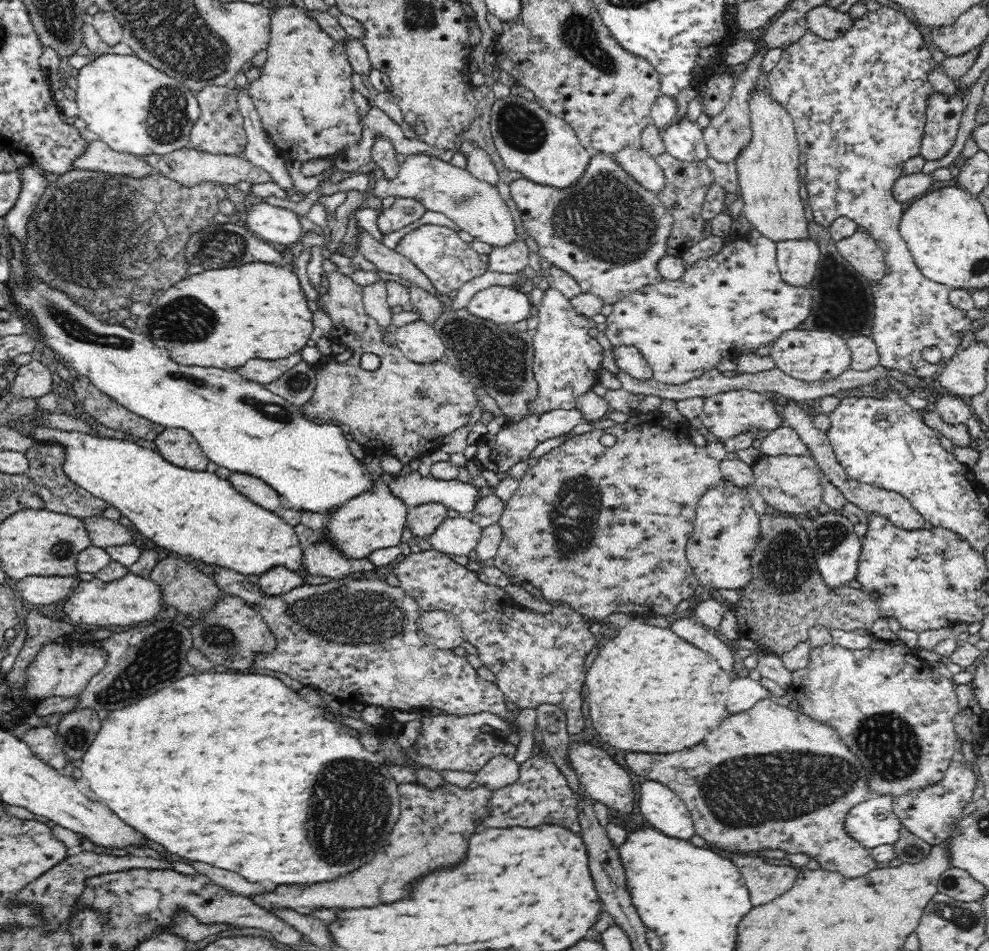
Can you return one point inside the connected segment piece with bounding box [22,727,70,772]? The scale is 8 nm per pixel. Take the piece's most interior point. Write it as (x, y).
(43, 742)

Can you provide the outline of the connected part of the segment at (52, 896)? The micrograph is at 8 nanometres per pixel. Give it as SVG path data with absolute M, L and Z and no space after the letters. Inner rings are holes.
M73 851L66 860L62 860L58 866L54 866L52 870L48 870L46 874L42 874L38 880L30 882L24 890L20 890L12 895L12 901L22 901L27 903L38 903L44 905L44 925L46 929L55 929L60 927L69 917L71 906L86 890L86 882L94 876L100 874L108 874L114 872L122 872L134 868L150 869L150 868L164 868L166 864L152 860L152 858L145 857L138 852L128 852L125 856L110 857L107 855L97 855L92 852L78 852Z

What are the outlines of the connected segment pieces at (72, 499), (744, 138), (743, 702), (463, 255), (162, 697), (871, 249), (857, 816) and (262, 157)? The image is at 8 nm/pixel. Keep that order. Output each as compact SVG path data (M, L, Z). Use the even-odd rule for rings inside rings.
M34 443L32 448L24 454L24 457L28 459L28 472L26 472L26 475L43 492L45 504L51 511L72 514L84 520L86 517L94 517L100 514L108 506L107 502L96 498L87 490L82 490L78 485L66 478L66 475L61 469L63 461L63 450L61 448Z
M756 46L752 59L746 64L746 70L740 73L735 83L732 96L728 100L726 107L720 114L716 114L709 126L703 129L704 140L709 152L709 156L718 160L718 162L732 162L740 154L740 151L746 147L747 142L752 136L750 125L750 109L748 109L749 93L760 83L762 62L769 48Z
M734 676L730 688L732 688L732 694L730 694L726 706L728 706L728 710L732 710L732 713L748 710L764 698L775 698L768 688L750 677Z
M421 225L406 234L395 250L408 257L428 277L439 297L458 290L468 280L482 276L487 271L487 264L480 261L479 254L472 249L472 245L462 241L456 231L446 226Z
M212 673L182 678L172 686L166 686L166 690L160 690L158 694L140 700L130 708L116 710L106 720L102 720L102 730L98 732L96 742L90 746L90 750L81 760L82 765L79 768L82 776L90 782L90 788L96 794L96 798L108 804L126 824L140 830L150 840L162 844L172 854L196 862L206 862L222 870L238 874L242 872L242 876L254 884L266 880L276 885L316 884L352 872L368 864L374 858L374 854L386 846L388 834L392 832L401 813L397 782L390 774L389 766L380 764L378 756L366 751L359 739L348 735L341 726L322 718L318 708L312 708L292 688L284 686L282 681L273 676Z
M856 231L850 238L835 241L840 256L849 262L858 274L871 281L884 278L887 271L885 254L876 239L864 231Z
M888 794L872 796L870 801L848 813L844 824L846 831L864 848L898 842L902 824L892 810L893 798Z
M236 89L238 93L239 112L243 117L243 126L247 134L247 143L245 144L245 157L256 166L264 168L271 175L274 182L280 187L290 191L290 194L295 194L291 199L297 201L303 196L296 194L292 189L292 180L289 172L286 171L284 165L285 159L275 147L275 144L266 134L262 120L256 113L256 108L252 103L249 93L244 93L240 89Z

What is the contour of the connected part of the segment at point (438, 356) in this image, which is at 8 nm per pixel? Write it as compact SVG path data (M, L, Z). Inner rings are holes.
M424 320L406 324L395 332L395 345L412 363L430 364L444 359L445 342Z

